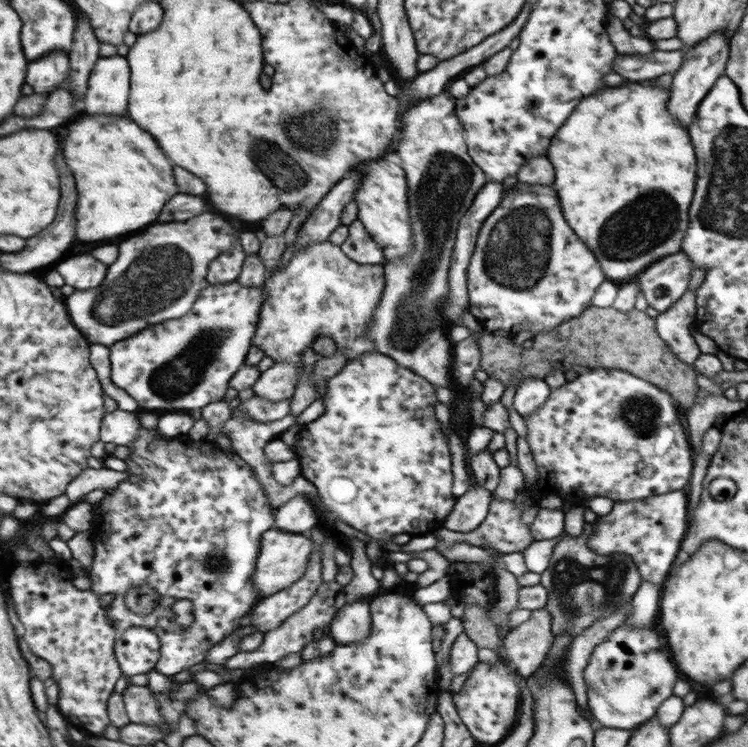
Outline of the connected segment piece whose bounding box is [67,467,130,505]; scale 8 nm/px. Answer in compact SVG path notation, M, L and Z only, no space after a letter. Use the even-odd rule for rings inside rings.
M88 468L68 487L67 496L72 505L84 503L88 494L98 489L118 488L121 482L130 478L130 471L120 472L111 468Z

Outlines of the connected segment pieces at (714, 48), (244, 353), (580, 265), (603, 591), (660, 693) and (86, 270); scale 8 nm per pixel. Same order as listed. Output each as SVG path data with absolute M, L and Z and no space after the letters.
M715 33L703 41L704 46L688 48L684 63L679 70L673 74L673 82L670 86L670 110L672 116L678 120L679 124L688 131L694 124L696 114L704 98L714 88L720 77L726 74L728 57L731 56L731 39L724 34Z
M237 282L230 284L209 284L190 315L172 322L166 321L142 330L112 347L113 379L116 384L127 390L142 406L141 411L166 414L188 412L196 408L222 402L230 392L232 379L246 366L248 355L254 346L256 333L260 330L260 315L268 299L266 284L262 288L250 288Z
M518 182L504 193L501 204L484 220L468 264L467 311L478 320L485 332L512 340L519 332L544 334L570 318L580 317L586 308L591 308L596 288L607 280L607 275L588 246L564 222L562 208L552 185Z
M596 521L586 522L580 536L562 536L554 548L548 569L542 574L540 584L548 590L545 610L552 616L552 632L578 636L584 628L592 626L598 618L612 613L619 604L626 604L643 581L636 564L628 556L614 554L596 555L586 545L586 537L594 531Z
M622 623L606 641L596 646L584 668L587 708L604 728L636 729L654 717L660 704L672 696L678 668L670 662L668 650L654 630L655 625L630 628L630 624Z
M76 256L68 262L62 262L58 270L64 274L68 284L78 291L98 288L108 276L108 264L94 256Z

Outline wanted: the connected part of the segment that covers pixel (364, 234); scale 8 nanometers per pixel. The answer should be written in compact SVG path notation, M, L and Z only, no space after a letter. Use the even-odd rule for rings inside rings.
M360 219L349 224L348 238L341 246L344 254L363 266L382 265L386 261L383 250L362 226Z

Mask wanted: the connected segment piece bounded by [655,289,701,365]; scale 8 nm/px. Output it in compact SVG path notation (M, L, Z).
M688 289L668 310L655 314L660 338L688 365L694 365L701 353L690 333L696 311L696 292Z

